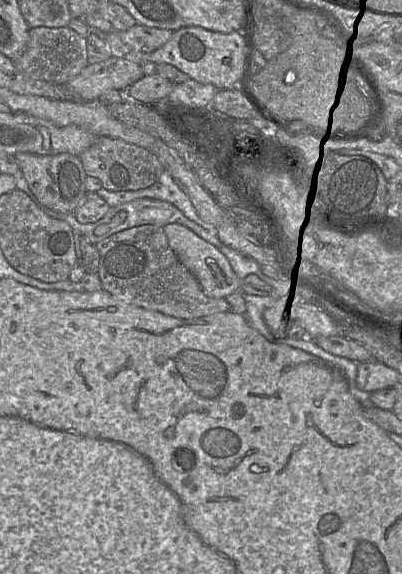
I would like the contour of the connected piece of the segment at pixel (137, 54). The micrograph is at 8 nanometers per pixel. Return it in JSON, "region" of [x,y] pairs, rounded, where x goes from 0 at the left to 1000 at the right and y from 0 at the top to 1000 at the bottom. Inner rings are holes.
{"region":[[[343,40],[311,54],[276,57],[256,57],[244,51],[229,54],[261,70],[276,99],[303,101],[338,111],[353,110],[361,96],[410,78],[433,56]]]}

